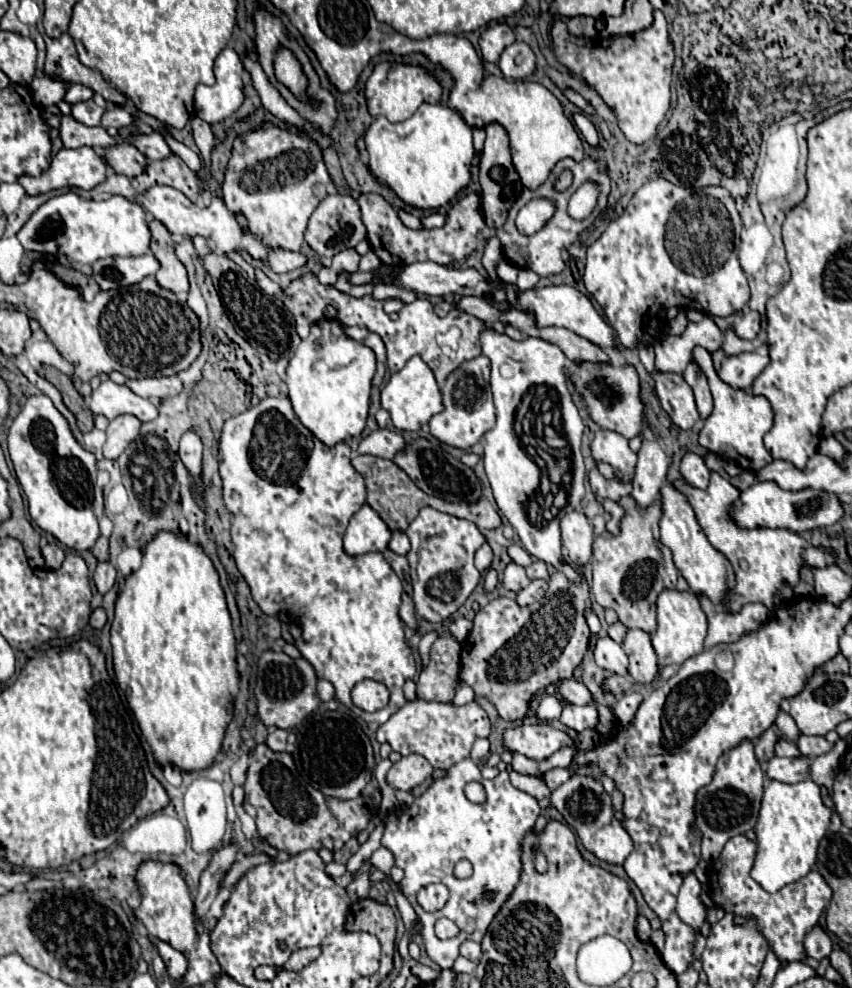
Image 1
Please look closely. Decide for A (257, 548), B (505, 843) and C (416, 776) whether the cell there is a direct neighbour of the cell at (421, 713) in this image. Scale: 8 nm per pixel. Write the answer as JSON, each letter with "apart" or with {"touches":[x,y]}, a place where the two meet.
{"A":{"touches":[389,717]},"B":{"touches":[458,761]},"C":{"touches":[420,756]}}

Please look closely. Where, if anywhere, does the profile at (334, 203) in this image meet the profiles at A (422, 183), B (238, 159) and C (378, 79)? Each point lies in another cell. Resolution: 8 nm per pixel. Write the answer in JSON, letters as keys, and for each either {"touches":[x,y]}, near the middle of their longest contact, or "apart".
{"A":"apart","B":{"touches":[310,215]},"C":"apart"}

